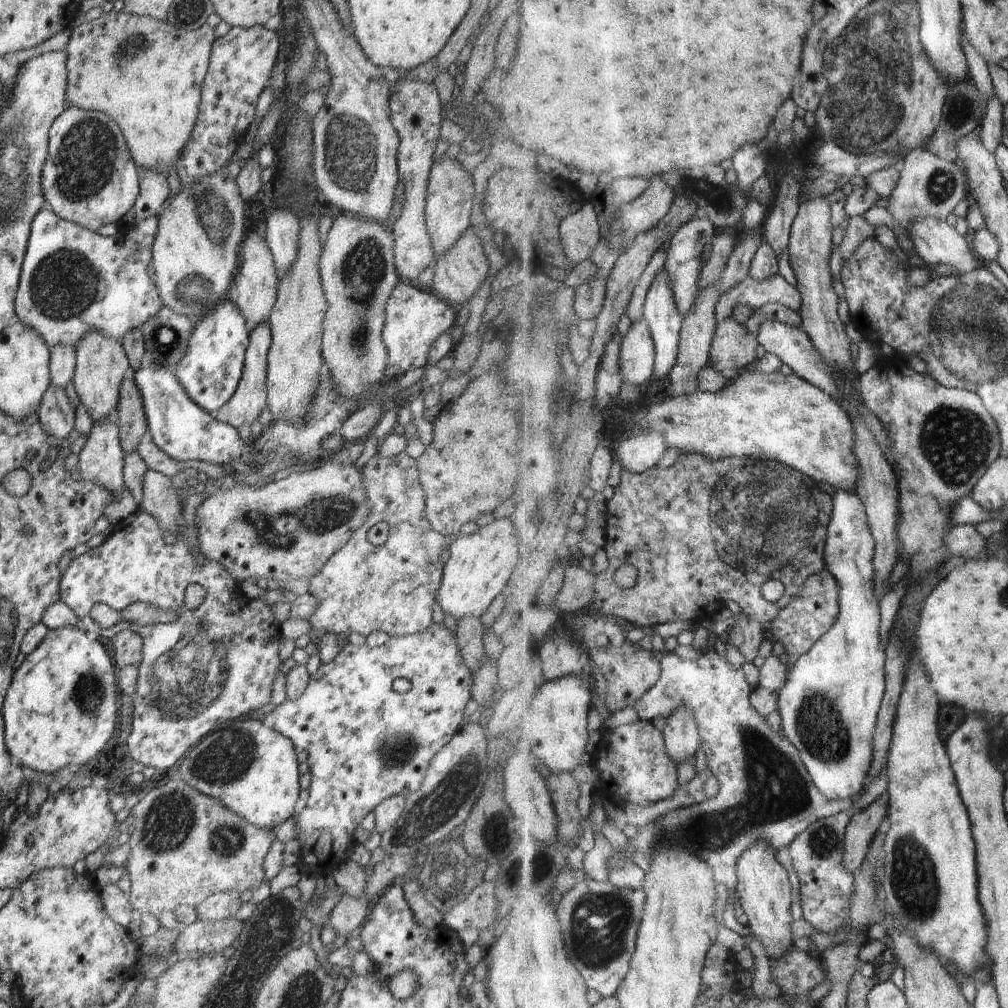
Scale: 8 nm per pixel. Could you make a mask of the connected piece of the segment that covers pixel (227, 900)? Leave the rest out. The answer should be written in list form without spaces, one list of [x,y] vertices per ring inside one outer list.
[[[224,891],[207,896],[195,909],[203,921],[216,922],[235,917],[240,910],[240,893]]]

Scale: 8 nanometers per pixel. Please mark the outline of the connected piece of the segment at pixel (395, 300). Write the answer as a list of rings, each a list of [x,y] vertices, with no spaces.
[[[400,280],[385,306],[385,321],[382,340],[388,351],[385,376],[387,380],[396,379],[408,370],[426,367],[428,350],[432,343],[456,320],[456,313],[448,306],[446,300],[438,299],[433,294],[425,293],[411,287],[408,282]]]

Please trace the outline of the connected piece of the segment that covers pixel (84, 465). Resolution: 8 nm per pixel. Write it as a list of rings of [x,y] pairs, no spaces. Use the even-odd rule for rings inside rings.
[[[110,419],[94,421],[78,454],[78,468],[82,480],[102,485],[122,498],[126,492],[123,475],[125,452],[119,432],[118,425]]]

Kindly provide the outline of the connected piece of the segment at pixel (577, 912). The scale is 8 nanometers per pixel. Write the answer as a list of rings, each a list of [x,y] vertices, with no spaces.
[[[582,875],[574,888],[558,901],[570,958],[574,958],[574,964],[582,971],[589,988],[604,997],[617,996],[630,972],[646,903],[647,894],[644,889],[627,889],[611,880],[598,882]]]

